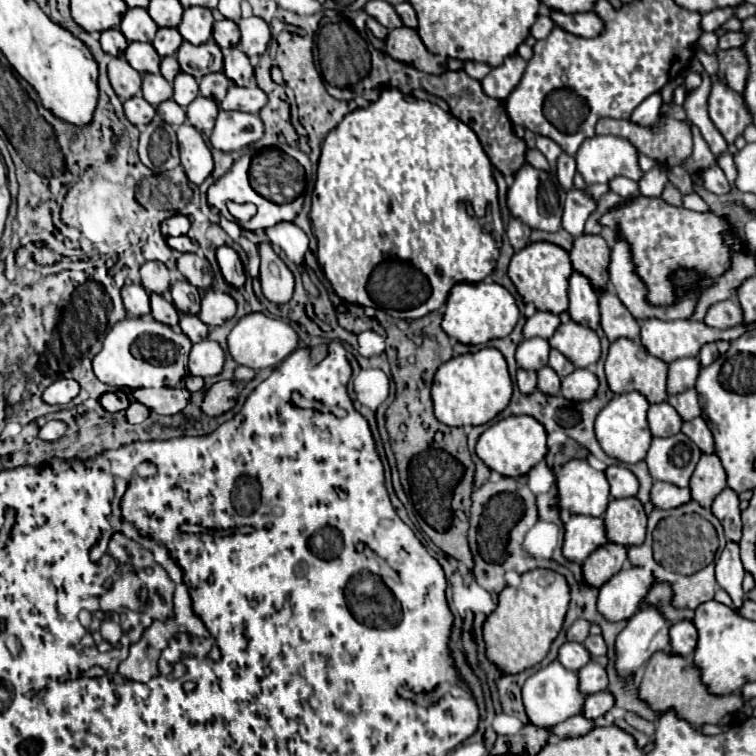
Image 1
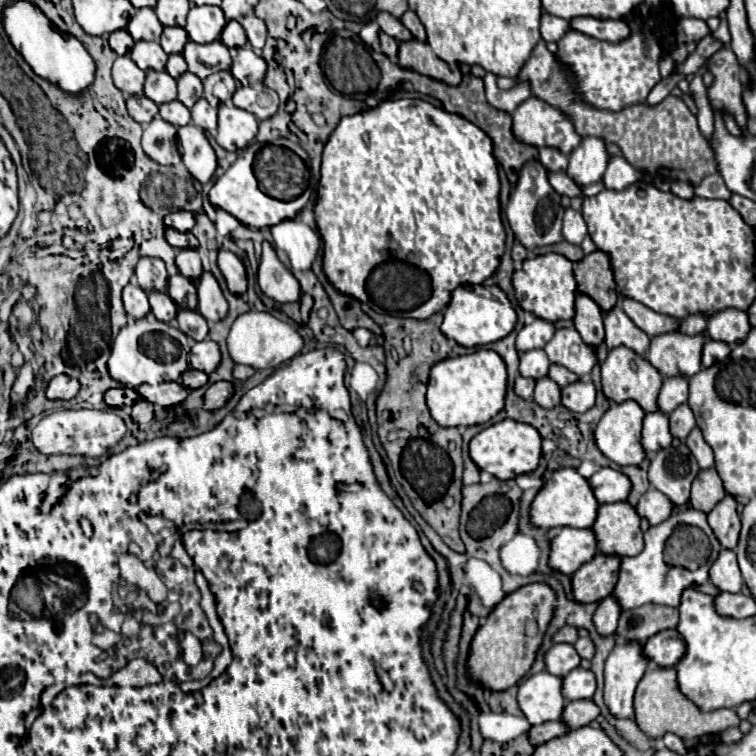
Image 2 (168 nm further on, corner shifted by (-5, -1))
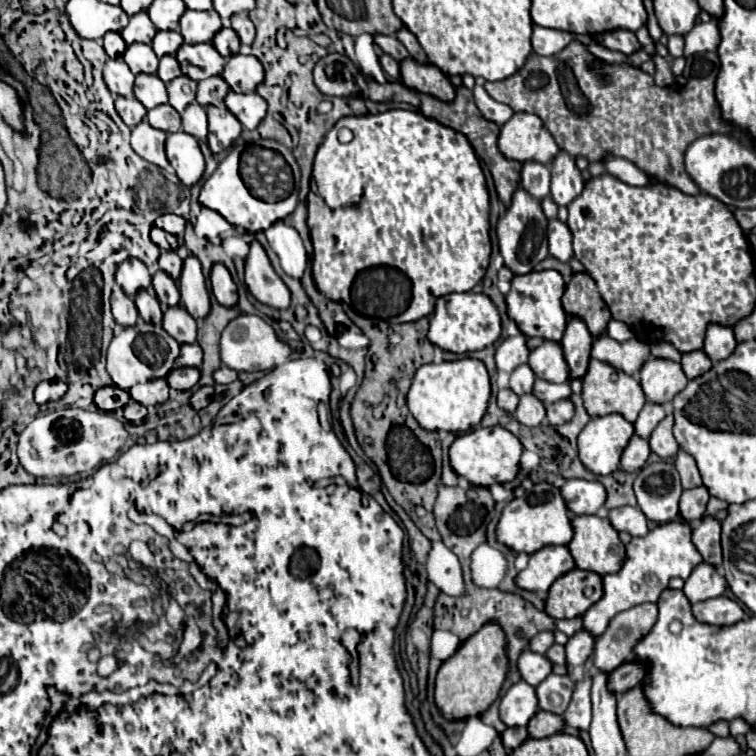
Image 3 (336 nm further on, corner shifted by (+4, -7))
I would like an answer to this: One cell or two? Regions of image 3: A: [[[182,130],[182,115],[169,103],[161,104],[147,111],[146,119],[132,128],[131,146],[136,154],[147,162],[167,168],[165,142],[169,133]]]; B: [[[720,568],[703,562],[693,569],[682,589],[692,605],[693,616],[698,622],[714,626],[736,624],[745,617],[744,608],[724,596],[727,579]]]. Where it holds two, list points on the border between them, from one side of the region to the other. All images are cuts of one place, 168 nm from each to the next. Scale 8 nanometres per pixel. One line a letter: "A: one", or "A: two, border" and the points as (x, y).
A: two, border (145, 119), (154, 127), (162, 129), (168, 134)
B: two, border (723, 596), (709, 597), (692, 605)

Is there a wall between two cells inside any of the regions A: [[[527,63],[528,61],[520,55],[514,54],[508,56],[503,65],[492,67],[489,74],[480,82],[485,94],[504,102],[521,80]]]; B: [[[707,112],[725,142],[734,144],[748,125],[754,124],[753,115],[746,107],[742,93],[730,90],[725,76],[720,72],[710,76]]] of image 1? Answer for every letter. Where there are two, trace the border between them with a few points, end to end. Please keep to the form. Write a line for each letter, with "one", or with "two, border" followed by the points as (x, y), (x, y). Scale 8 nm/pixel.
A: one
B: one

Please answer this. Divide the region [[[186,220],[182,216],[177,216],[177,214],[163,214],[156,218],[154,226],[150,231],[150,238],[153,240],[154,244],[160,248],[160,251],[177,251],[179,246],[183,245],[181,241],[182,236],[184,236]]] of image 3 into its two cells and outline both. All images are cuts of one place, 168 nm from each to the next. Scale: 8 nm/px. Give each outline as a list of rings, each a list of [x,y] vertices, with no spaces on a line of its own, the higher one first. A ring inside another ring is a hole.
[[[163,214],[156,218],[155,224],[157,228],[165,230],[168,234],[173,234],[173,236],[178,236],[180,240],[184,236],[186,220],[182,216],[177,216],[177,214]]]
[[[155,225],[151,228],[150,235],[151,240],[160,248],[160,251],[177,251],[179,246],[183,245],[178,236],[168,234],[165,230],[161,230],[161,228],[157,228]]]

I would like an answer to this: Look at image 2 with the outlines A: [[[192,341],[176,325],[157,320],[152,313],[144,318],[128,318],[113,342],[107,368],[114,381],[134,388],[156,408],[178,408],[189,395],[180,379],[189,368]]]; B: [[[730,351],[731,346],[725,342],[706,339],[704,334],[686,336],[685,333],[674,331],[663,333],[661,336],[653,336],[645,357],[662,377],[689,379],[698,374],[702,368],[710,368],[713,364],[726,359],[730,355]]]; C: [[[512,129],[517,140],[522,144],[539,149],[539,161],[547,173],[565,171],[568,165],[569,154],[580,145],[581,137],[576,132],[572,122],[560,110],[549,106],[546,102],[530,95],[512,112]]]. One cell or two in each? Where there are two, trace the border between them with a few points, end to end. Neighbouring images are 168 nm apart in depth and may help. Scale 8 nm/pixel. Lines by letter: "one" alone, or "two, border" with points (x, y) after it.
A: two, border (179, 381), (162, 381), (154, 384), (145, 382), (137, 389)
B: two, border (706, 339), (700, 354), (700, 361), (703, 367)
C: two, border (538, 148), (542, 146), (555, 147), (567, 157)

